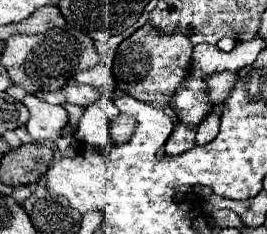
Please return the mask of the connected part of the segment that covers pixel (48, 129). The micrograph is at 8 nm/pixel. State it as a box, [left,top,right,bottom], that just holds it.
[23,96,67,142]

